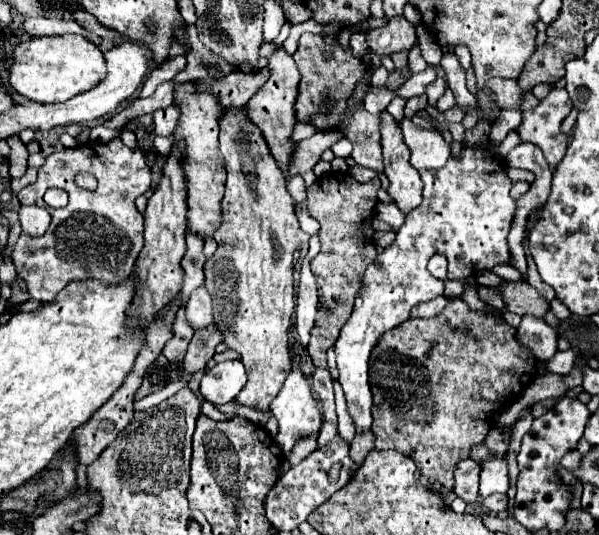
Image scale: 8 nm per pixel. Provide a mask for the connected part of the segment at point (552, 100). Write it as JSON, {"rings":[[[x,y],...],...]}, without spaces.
{"rings":[[[554,88],[536,108],[522,112],[522,122],[516,128],[520,140],[538,146],[552,168],[564,158],[568,148],[568,136],[560,130],[560,126],[570,110],[572,100],[568,92],[564,88]]]}

